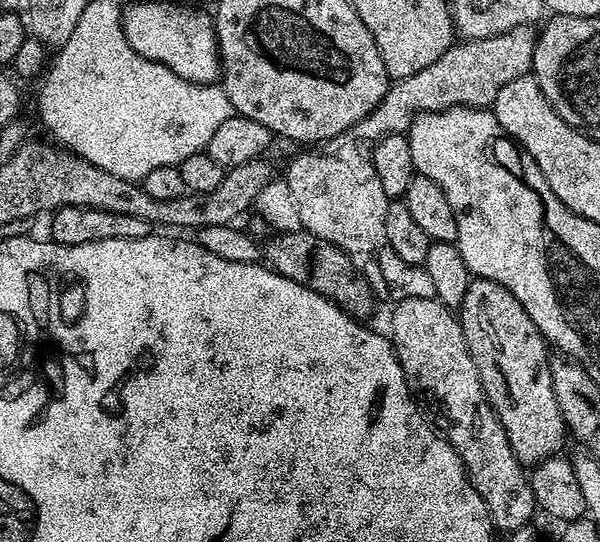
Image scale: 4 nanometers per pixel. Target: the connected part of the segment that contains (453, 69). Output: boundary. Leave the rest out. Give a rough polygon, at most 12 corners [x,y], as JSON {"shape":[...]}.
{"shape":[[529,25],[459,40],[395,80],[352,130],[406,133],[415,113],[493,106],[534,68]]}

